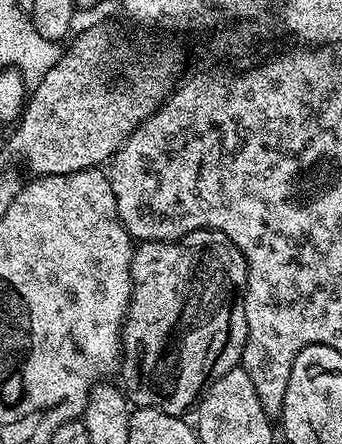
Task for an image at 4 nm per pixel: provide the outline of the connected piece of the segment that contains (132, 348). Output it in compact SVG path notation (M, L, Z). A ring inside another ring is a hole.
M198 228L184 233L182 240L147 240L138 243L133 249L131 258L131 278L133 293L129 299L129 310L125 314L125 322L121 326L121 361L120 371L125 372L124 391L127 393L130 405L137 408L154 408L163 410L172 416L184 417L185 411L192 409L198 403L199 397L206 387L213 384L220 376L227 374L241 363L241 355L247 342L247 318L245 317L245 302L243 289L247 283L245 256L237 247L222 234L211 228Z

